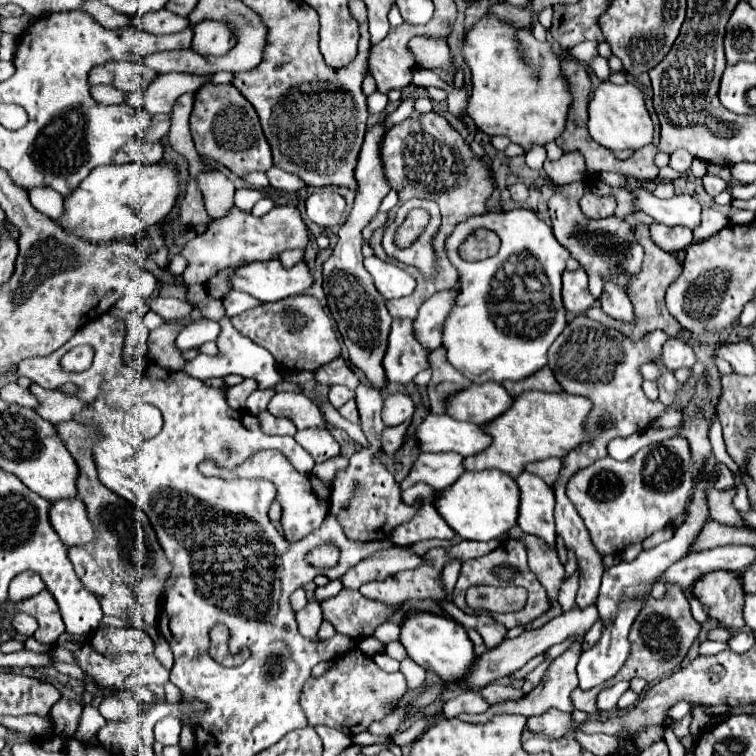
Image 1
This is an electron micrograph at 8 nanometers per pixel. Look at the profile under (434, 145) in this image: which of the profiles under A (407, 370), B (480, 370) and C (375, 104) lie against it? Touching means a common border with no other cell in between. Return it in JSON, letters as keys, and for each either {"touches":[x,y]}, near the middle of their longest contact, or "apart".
{"A":{"touches":[403,317]},"B":{"touches":[447,239]},"C":"apart"}

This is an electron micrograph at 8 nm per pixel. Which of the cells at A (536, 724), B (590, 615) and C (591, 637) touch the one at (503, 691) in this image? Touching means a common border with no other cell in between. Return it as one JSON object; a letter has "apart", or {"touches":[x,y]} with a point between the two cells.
{"A":"apart","B":{"touches":[489,683]},"C":"apart"}

